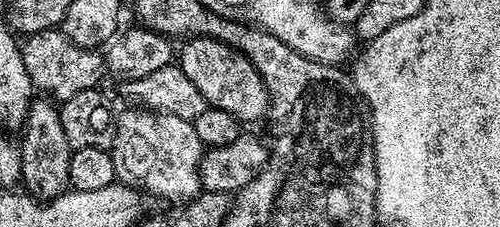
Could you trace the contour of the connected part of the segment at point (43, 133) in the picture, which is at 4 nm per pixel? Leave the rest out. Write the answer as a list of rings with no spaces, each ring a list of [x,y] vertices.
[[[44,98],[33,99],[28,107],[28,118],[24,121],[22,135],[24,137],[18,140],[20,178],[28,195],[43,202],[69,191],[70,158],[74,149],[62,130],[59,107]]]

